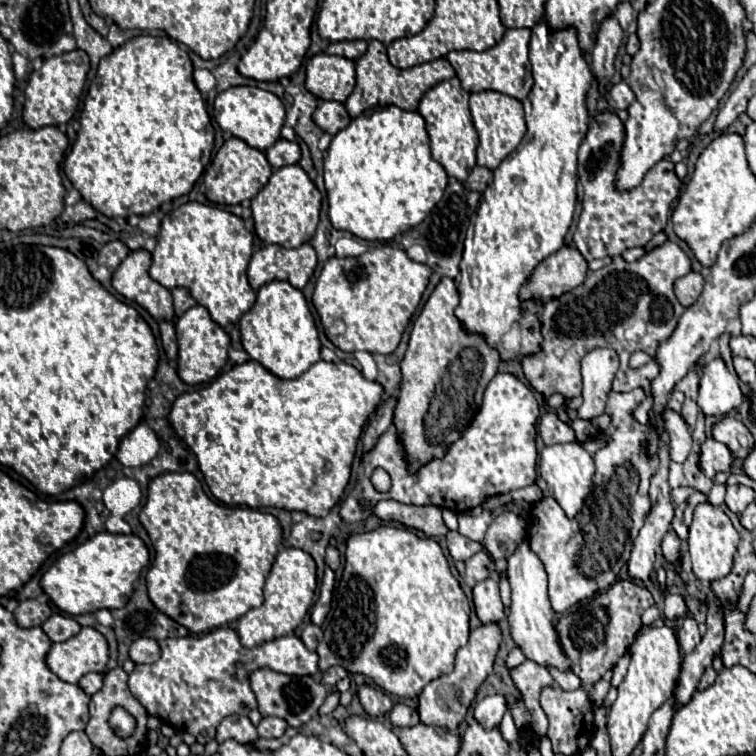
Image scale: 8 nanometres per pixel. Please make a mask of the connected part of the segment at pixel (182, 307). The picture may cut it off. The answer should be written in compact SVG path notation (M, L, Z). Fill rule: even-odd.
M173 288L171 294L173 294L173 302L175 302L175 318L179 318L185 310L189 310L197 304L187 288Z

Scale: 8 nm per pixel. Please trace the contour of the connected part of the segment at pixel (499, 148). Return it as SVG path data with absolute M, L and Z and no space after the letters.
M483 90L471 94L471 116L475 130L479 134L479 148L477 148L477 164L485 166L489 170L495 170L503 158L507 158L523 140L525 136L525 116L523 106L517 98L511 98L507 94L495 92L495 90Z

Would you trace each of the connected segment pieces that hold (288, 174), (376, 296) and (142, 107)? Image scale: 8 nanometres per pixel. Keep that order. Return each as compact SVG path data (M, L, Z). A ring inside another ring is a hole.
M299 164L273 170L269 182L251 200L255 232L267 244L279 244L283 248L297 248L309 242L315 234L321 210L321 192L309 180L307 172Z
M383 244L357 258L329 258L317 278L313 304L321 316L327 338L343 352L367 350L371 354L391 354L415 314L429 284L427 264L413 262L405 250Z
M137 34L123 46L115 48L99 62L97 76L89 84L83 110L81 130L63 162L63 170L81 196L101 214L115 216L145 216L163 202L185 196L211 160L215 130L211 126L205 100L193 80L193 64L177 42L167 36Z

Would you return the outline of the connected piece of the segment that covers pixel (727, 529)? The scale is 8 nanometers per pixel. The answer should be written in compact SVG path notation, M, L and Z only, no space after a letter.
M703 502L703 504L699 504L695 508L693 522L689 526L689 536L687 536L687 546L689 546L687 550L689 550L693 574L701 582L711 582L711 580L723 578L723 576L727 576L731 572L733 554L737 550L737 544L739 544L739 534L733 528L729 516L719 506Z

